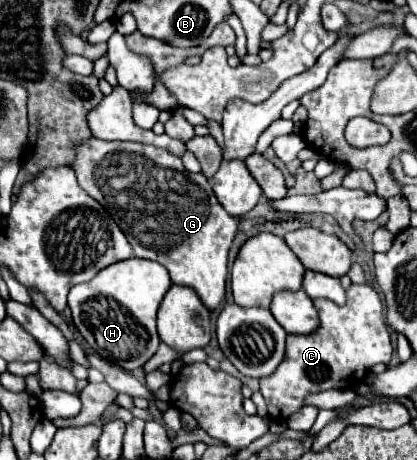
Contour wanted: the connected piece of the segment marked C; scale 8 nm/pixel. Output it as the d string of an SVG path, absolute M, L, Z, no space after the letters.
M352 284L346 290L346 304L338 306L326 298L314 300L320 316L320 326L306 336L290 334L286 338L286 358L274 374L260 378L260 392L268 404L270 418L284 422L290 414L302 408L308 394L330 388L354 390L378 362L388 364L392 358L392 342L384 324L384 306L380 294L368 284Z

